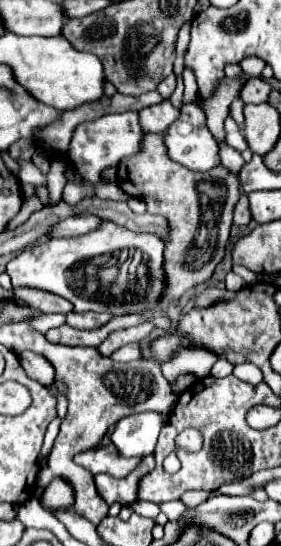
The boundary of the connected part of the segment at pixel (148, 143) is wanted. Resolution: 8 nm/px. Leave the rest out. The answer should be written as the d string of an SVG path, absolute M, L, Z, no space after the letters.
M145 133L143 149L127 157L117 167L117 185L129 193L131 197L139 197L147 203L149 213L159 213L169 221L171 227L171 239L165 243L165 277L167 277L167 291L165 291L165 303L177 301L185 291L209 281L213 275L217 263L225 255L225 245L229 239L233 209L239 201L239 179L237 175L229 173L223 165L207 171L207 173L195 173L181 164L172 161L166 151L163 134Z

